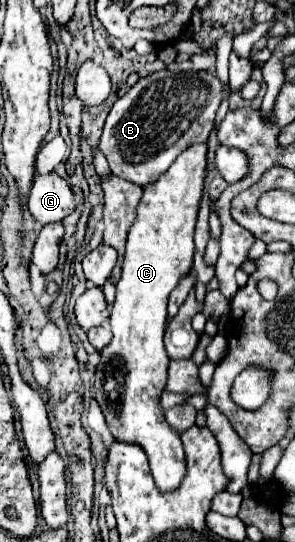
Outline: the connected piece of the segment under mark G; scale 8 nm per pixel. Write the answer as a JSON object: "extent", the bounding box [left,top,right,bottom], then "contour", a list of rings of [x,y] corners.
{"extent":[28,174,76,224],"contour":[[[58,174],[36,176],[34,186],[28,196],[28,210],[40,224],[62,222],[76,208],[74,194],[66,180]]]}

